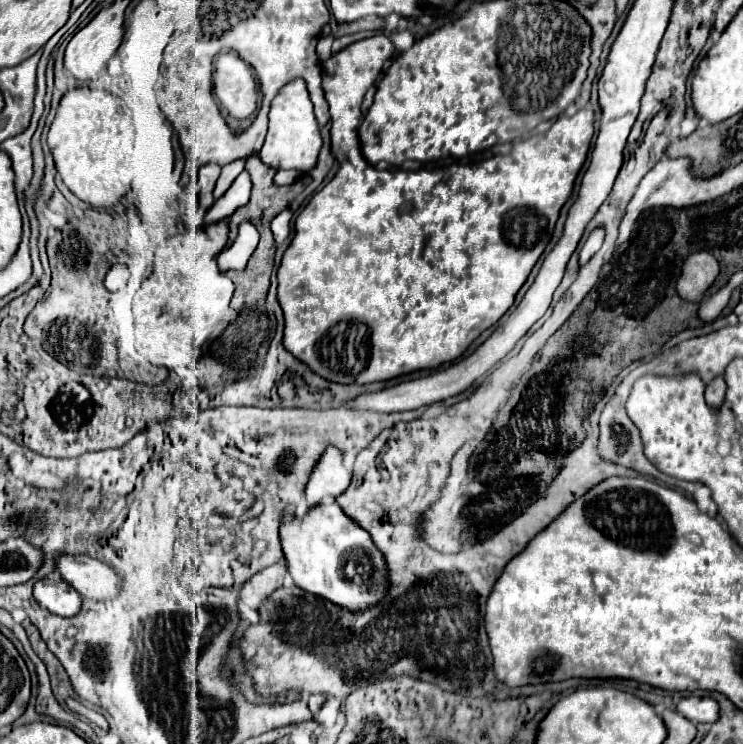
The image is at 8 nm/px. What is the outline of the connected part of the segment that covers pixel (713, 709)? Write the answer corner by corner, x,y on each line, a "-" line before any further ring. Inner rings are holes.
711,696
685,698
685,700
681,700
681,704
677,708
685,718
689,718
697,724
701,724
701,722
713,724
713,722
719,720
719,702

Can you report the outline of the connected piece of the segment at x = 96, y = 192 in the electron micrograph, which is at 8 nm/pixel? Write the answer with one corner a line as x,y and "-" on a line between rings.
77,88
61,98
47,144
67,188
95,208
109,208
131,190
133,138
135,126
125,102
105,90

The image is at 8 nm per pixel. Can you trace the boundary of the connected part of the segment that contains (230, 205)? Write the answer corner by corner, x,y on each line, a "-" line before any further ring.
241,172
233,180
233,184
229,186
229,190
219,200
215,200
215,204
207,210
207,214
203,216
203,222
205,224
211,224
211,222
219,222
221,218
231,216
237,208
241,208
241,206
247,204
249,194
251,194
249,174
247,172

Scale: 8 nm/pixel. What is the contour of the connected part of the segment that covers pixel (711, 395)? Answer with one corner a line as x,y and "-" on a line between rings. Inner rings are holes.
723,376
715,378
715,382
711,382
705,390
705,402
707,404
723,404
725,402
725,390
727,390
727,386
725,386

